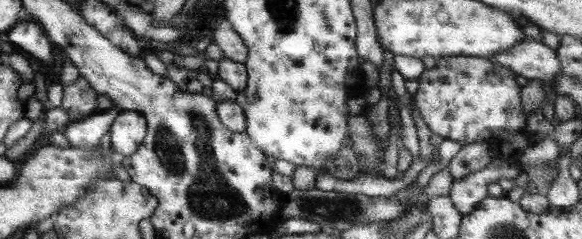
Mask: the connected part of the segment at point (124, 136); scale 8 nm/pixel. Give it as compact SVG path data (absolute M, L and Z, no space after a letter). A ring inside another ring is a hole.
M137 111L120 112L113 118L109 128L109 143L111 150L123 155L131 156L138 150L148 133L147 121Z

